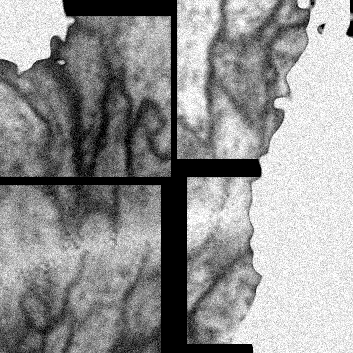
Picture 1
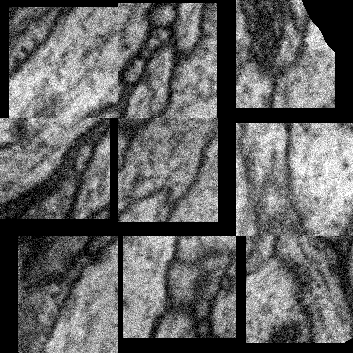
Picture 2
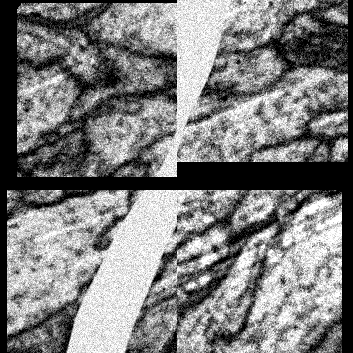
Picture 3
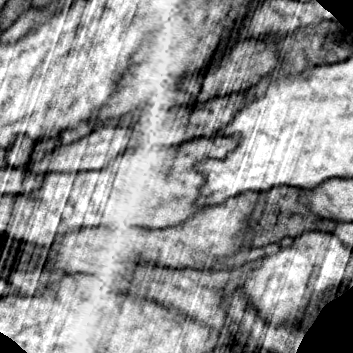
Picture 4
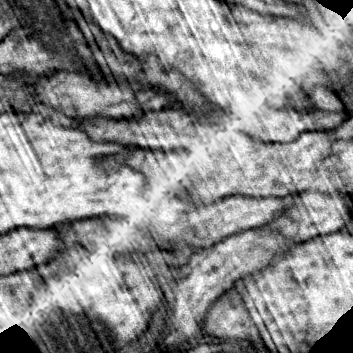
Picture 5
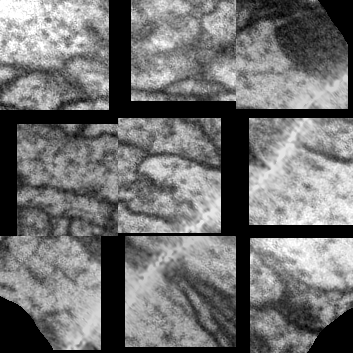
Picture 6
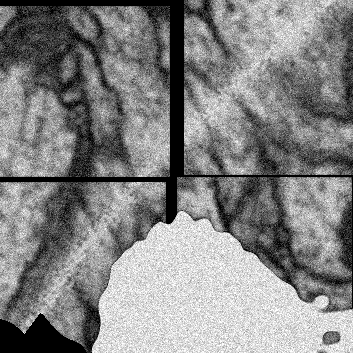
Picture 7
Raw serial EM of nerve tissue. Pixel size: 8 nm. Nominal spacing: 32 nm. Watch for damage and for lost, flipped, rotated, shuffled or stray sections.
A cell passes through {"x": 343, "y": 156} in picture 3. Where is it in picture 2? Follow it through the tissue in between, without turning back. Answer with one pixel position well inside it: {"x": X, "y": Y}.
{"x": 164, "y": 15}

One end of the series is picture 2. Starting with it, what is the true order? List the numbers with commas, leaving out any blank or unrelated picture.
2, 3, 4, 1, 5, 7, 6

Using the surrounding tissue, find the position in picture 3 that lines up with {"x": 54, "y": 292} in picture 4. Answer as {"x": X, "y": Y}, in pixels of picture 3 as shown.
{"x": 287, "y": 22}

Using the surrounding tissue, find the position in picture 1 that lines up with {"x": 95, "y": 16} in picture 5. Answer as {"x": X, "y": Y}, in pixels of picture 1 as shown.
{"x": 11, "y": 88}

